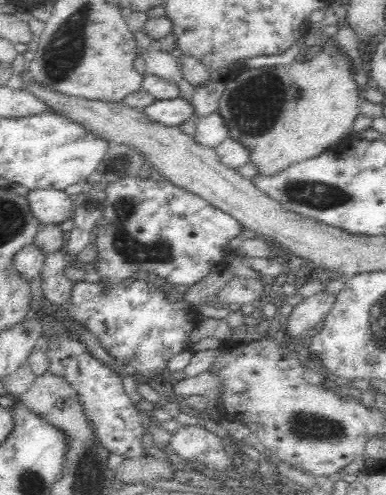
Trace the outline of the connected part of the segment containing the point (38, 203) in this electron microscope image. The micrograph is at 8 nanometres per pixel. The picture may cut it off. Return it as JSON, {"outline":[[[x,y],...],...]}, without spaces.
{"outline":[[[35,189],[28,193],[31,208],[42,223],[61,223],[73,215],[74,201],[64,189]]]}

